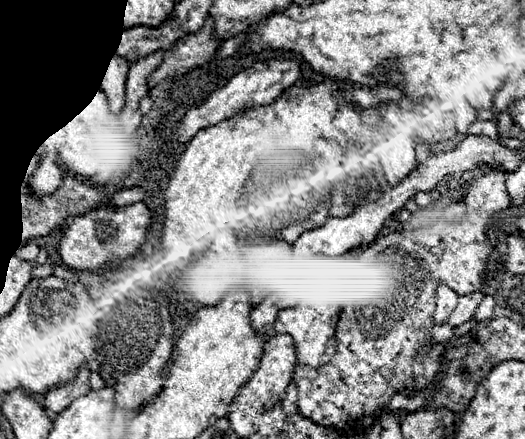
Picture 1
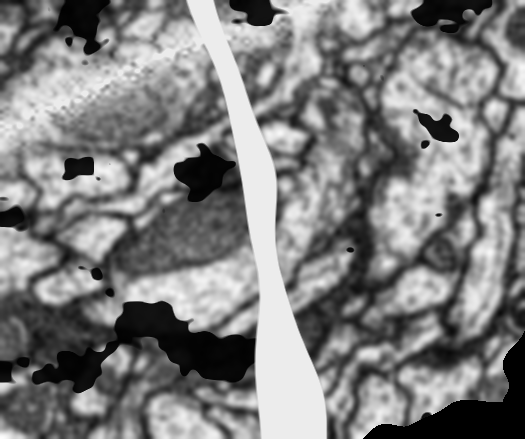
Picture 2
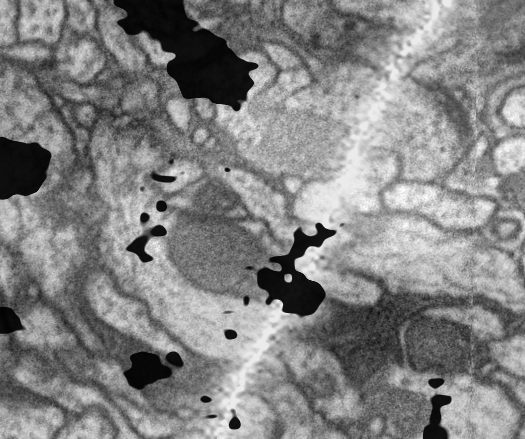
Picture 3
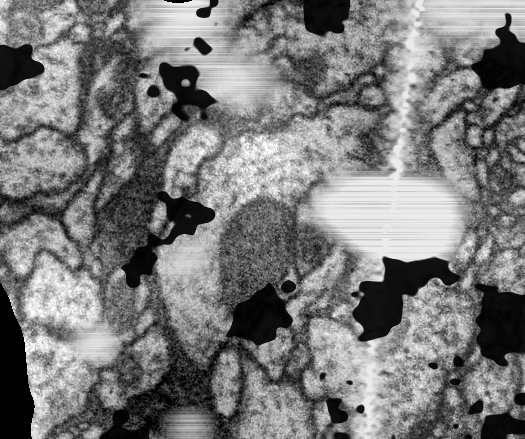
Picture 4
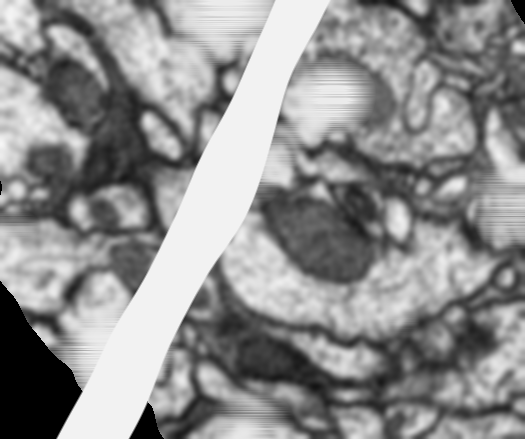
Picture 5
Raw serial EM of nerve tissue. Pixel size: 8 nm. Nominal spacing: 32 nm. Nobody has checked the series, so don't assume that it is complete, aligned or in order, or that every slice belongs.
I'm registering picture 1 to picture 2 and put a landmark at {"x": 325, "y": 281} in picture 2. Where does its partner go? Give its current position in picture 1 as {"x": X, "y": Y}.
{"x": 255, "y": 74}

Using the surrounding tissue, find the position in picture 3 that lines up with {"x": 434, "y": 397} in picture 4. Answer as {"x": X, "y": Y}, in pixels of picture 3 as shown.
{"x": 422, "y": 90}

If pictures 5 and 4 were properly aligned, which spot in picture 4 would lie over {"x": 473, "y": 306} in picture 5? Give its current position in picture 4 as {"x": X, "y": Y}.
{"x": 327, "y": 96}

